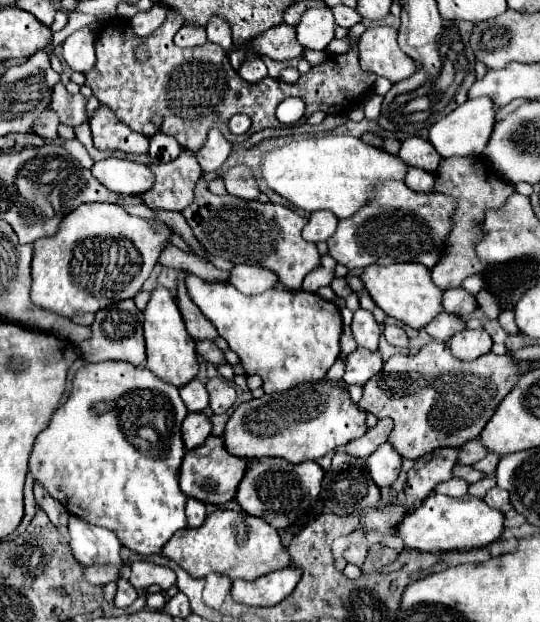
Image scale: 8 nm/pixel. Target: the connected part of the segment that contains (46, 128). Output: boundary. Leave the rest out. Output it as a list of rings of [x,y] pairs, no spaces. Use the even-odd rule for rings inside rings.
[[[47,109],[47,113],[41,113],[41,117],[37,119],[37,125],[33,125],[33,131],[43,139],[53,141],[53,139],[57,139],[57,125],[59,125],[57,113]]]

